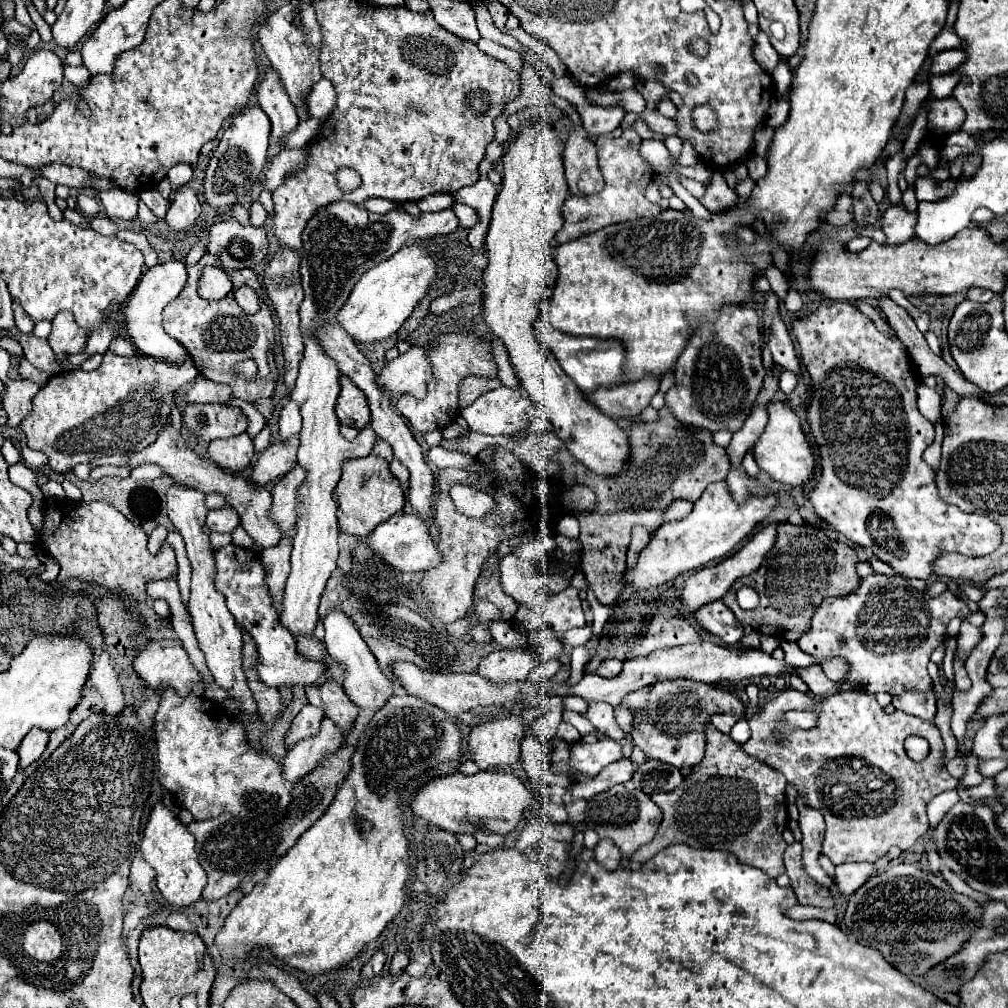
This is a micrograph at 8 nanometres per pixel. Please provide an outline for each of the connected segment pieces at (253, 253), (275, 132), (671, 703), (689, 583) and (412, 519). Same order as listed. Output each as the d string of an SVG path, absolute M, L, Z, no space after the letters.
M221 221L207 227L205 251L215 255L227 271L257 267L269 251L267 231L253 225L243 227L237 221Z
M273 69L267 71L263 81L259 83L257 97L259 97L259 107L271 119L271 139L275 145L281 147L283 139L289 133L293 133L295 127L299 125L299 117L287 93L283 93L283 85Z
M667 679L655 685L627 693L621 705L629 707L633 713L633 743L647 755L647 759L657 759L675 767L695 767L705 755L705 727L711 715L743 715L745 705L741 701L739 689L707 685L693 679Z
M771 523L771 525L765 525L761 531L757 531L749 543L745 547L741 547L733 557L727 557L723 559L721 563L717 565L707 565L703 569L697 569L693 571L687 581L683 583L683 591L681 591L681 601L685 603L685 611L697 611L701 605L709 603L709 601L715 601L715 599L721 599L725 595L725 591L733 585L733 581L737 577L743 577L743 575L751 575L763 561L763 557L771 551L771 547L775 545L775 537L777 537L777 523Z
M395 513L389 521L377 525L369 537L367 543L375 549L375 553L391 567L403 571L403 573L413 573L413 571L425 571L431 567L437 567L443 561L443 553L439 549L439 543L435 543L429 525L425 519L419 515L407 515L407 513Z

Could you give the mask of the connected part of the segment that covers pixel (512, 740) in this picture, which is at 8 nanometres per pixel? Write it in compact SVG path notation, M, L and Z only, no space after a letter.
M521 715L501 717L479 727L469 735L471 757L481 771L503 769L519 759L519 743L525 737L525 719Z

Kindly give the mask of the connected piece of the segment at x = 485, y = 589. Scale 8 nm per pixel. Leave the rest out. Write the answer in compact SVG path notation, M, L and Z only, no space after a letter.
M493 553L493 555L485 561L485 565L487 565L487 563L493 567L493 575L491 575L491 579L487 579L487 581L477 579L475 599L477 599L477 597L489 599L491 603L495 603L495 605L501 609L501 613L505 615L505 621L513 621L513 619L515 619L515 611L517 611L517 603L501 589L499 571L497 571L497 567L499 567L499 557L497 557L497 553Z

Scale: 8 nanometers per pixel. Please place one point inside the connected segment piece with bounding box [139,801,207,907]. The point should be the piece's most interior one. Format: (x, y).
(167, 846)

